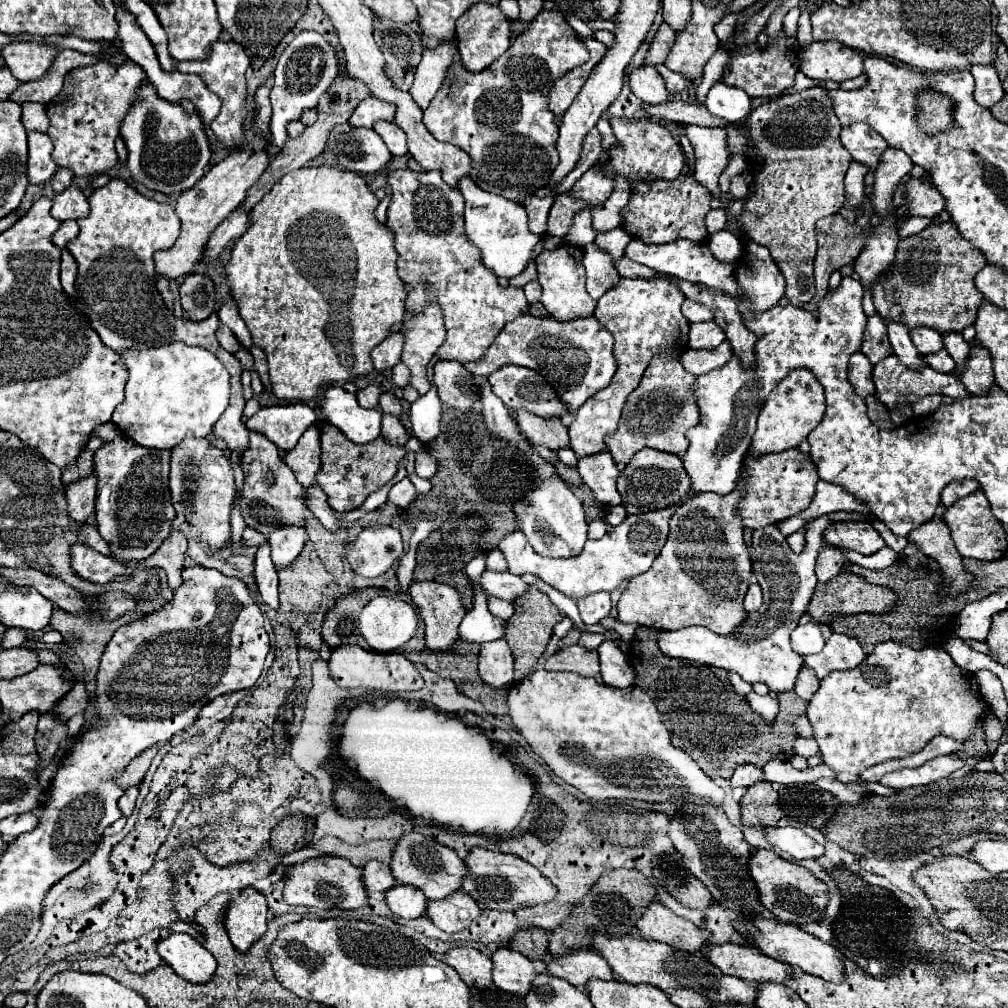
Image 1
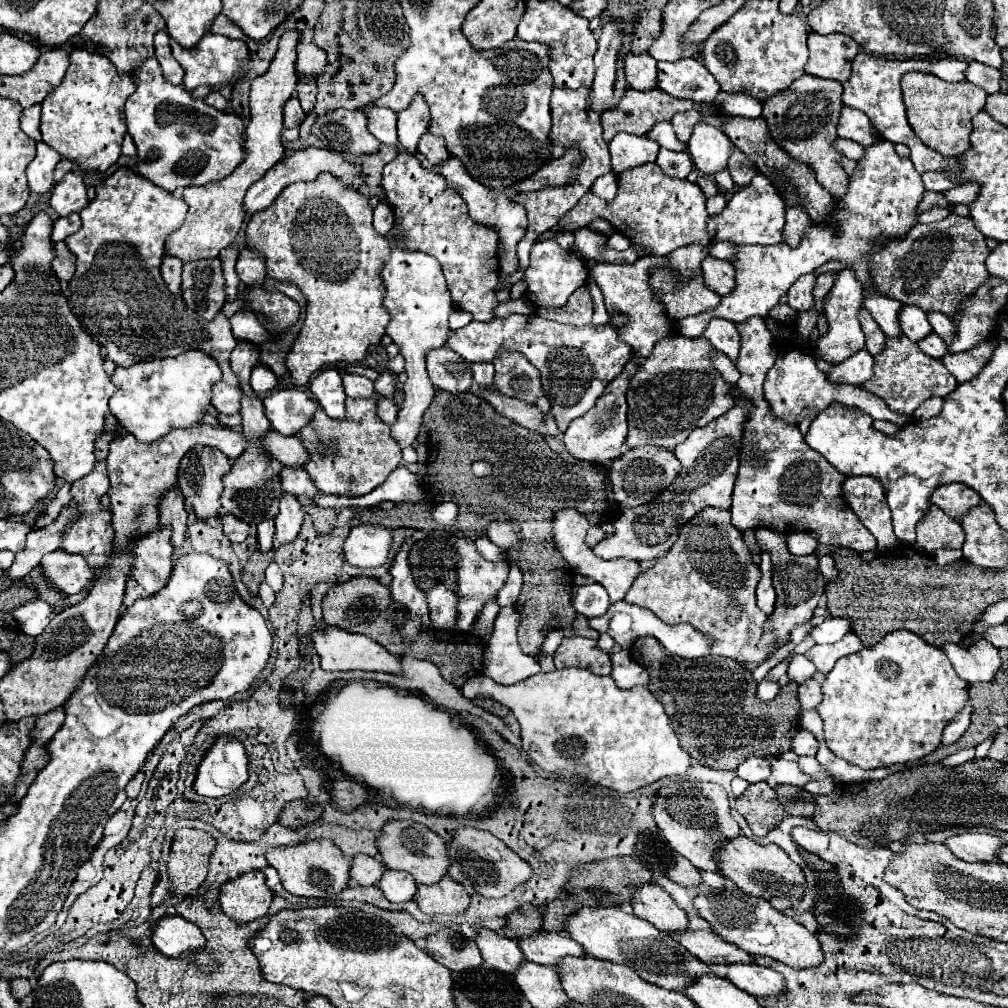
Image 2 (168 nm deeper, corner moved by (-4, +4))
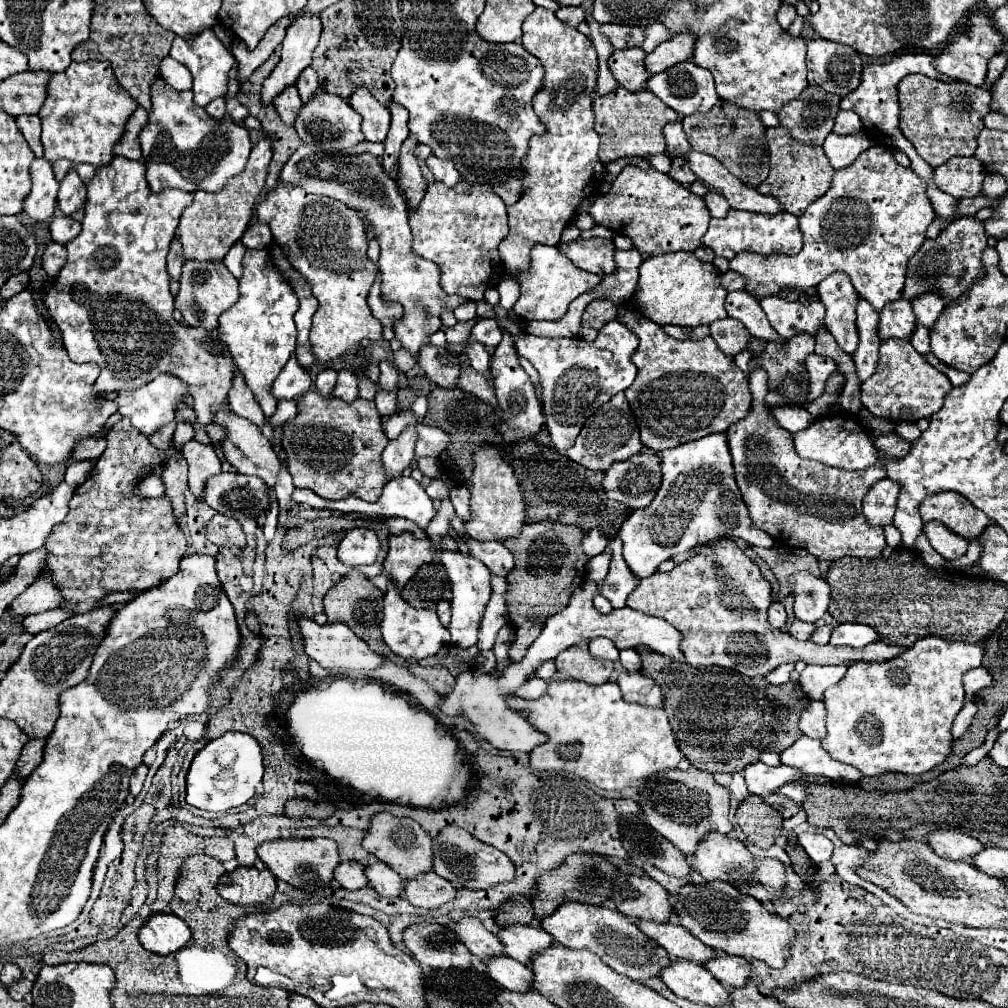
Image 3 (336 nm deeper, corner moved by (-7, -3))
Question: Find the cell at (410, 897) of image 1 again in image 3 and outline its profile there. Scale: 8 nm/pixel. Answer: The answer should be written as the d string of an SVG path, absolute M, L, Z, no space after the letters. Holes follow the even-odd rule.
M375 861L375 863L367 865L365 875L369 879L369 885L381 897L399 897L403 891L403 879L383 861Z

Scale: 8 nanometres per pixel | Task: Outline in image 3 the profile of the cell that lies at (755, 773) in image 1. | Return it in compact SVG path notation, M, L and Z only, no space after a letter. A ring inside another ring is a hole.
M761 761L747 765L747 769L743 769L743 775L745 775L745 783L747 783L749 793L755 793L759 797L767 797L775 789L783 787L785 783L791 783L797 777L803 777L803 773L799 773L799 769L791 769L787 765L769 767Z

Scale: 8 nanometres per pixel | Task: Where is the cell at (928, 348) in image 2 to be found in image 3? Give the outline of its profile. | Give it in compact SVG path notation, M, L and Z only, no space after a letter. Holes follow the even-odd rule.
M915 323L915 329L913 329L909 341L911 341L911 345L915 347L915 351L919 351L921 355L929 353L929 349L931 349L931 347L929 347L929 329L923 327L921 323Z

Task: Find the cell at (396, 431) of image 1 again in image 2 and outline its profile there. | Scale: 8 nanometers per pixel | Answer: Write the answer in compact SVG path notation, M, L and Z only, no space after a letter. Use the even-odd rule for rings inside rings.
M380 398L378 400L378 416L382 422L386 422L388 426L392 426L398 418L398 408L394 404L394 400L386 400L386 398Z

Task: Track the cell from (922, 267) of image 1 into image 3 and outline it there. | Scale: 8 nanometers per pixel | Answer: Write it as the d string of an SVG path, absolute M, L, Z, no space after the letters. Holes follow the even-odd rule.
M975 217L955 219L947 229L939 233L937 239L927 239L923 247L911 257L907 265L907 281L903 297L911 299L925 291L939 291L947 303L953 301L955 297L965 293L971 287L971 283L983 277L985 267L981 263L981 257L985 245L987 245L987 235L983 221L977 221Z

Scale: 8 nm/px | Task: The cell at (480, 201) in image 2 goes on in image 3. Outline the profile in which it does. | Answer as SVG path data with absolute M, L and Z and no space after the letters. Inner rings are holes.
M429 155L425 159L425 163L427 163L429 171L435 175L435 179L441 181L441 183L445 183L447 187L453 187L459 181L459 173L455 171L453 161L445 161L445 159L437 159L437 157Z

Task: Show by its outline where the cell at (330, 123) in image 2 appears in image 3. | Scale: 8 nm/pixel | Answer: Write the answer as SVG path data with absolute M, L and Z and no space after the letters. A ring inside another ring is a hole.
M319 89L313 99L303 103L293 127L299 139L307 145L321 147L323 151L343 151L365 141L359 125L361 125L361 117L355 113L355 109L351 109L351 105L347 105L345 99Z

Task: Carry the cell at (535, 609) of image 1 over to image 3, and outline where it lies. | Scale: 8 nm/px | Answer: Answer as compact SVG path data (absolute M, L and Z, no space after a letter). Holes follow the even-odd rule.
M535 521L527 523L519 537L503 543L515 555L515 569L507 575L505 593L507 613L513 624L516 624L515 640L509 649L511 661L523 659L529 645L539 637L543 629L543 625L539 623L545 617L559 613L563 607L567 607L571 593L585 581L585 563L589 559L581 549L583 535L585 533L581 533L581 529L575 525L563 525L557 521ZM529 613L537 621L527 621Z

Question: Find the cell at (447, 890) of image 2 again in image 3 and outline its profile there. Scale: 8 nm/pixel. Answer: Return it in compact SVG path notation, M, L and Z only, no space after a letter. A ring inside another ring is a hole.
M433 871L419 873L415 879L403 881L403 897L411 905L423 907L429 911L451 901L455 897L455 893L457 893L457 889Z

